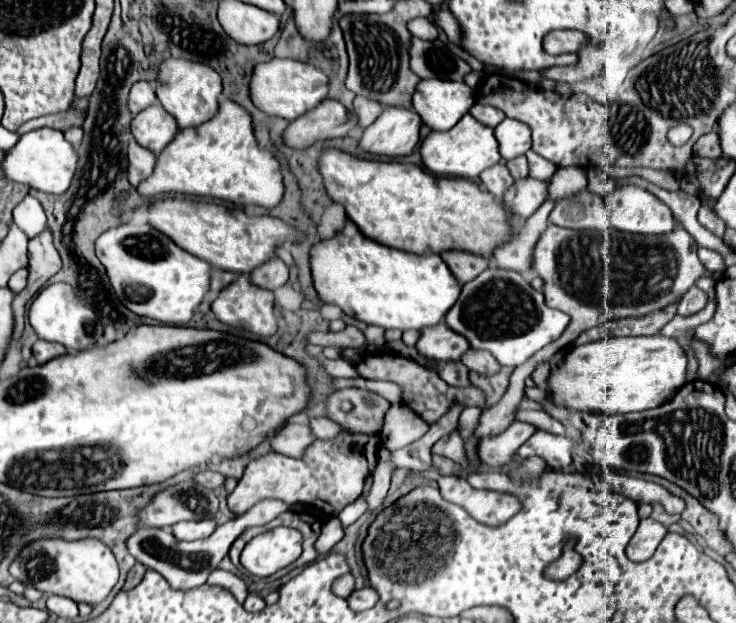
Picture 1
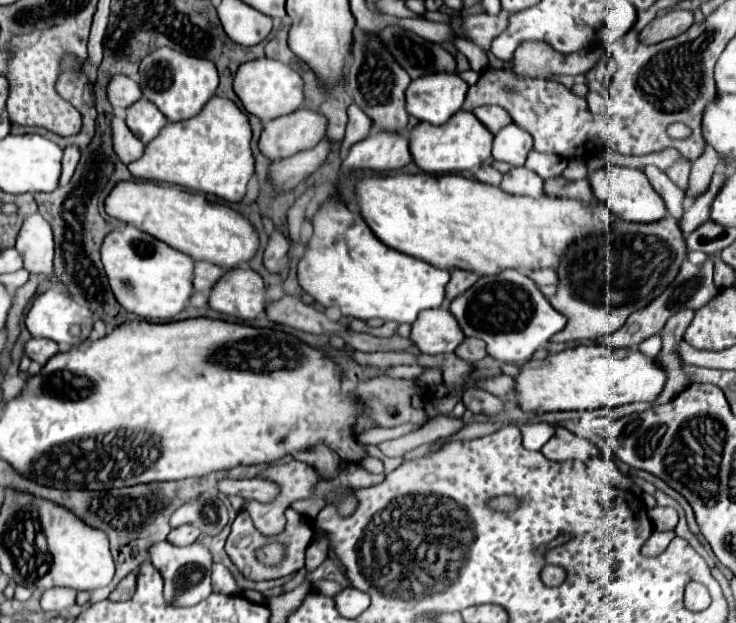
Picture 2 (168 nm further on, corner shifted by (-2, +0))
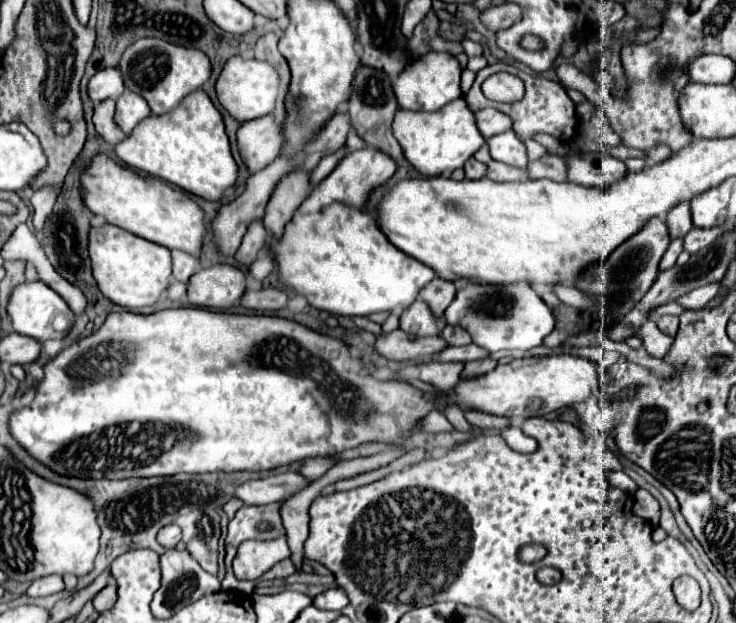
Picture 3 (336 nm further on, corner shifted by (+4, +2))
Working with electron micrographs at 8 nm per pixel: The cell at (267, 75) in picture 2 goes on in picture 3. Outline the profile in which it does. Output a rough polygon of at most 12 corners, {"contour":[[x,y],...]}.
{"contour":[[232,56],[216,80],[238,122],[274,110],[280,76],[256,58]]}

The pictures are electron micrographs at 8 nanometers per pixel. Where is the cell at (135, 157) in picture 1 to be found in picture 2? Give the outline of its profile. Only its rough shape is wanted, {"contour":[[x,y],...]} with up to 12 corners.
{"contour":[[122,114],[114,116],[114,152],[124,164],[140,158],[144,144]]}

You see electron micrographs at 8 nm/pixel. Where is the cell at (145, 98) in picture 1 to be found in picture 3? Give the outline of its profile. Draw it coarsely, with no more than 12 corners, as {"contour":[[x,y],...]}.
{"contour":[[104,68],[88,82],[94,104],[118,98],[124,80],[118,68]]}

